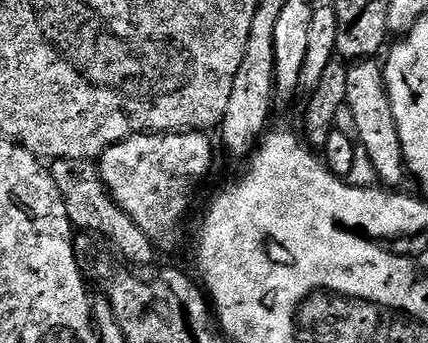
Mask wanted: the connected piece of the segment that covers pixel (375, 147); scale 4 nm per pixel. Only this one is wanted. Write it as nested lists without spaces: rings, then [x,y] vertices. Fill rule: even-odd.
[[[357,62],[348,69],[345,107],[351,110],[351,118],[355,122],[356,143],[360,151],[371,160],[378,181],[386,189],[400,189],[397,187],[405,180],[407,154],[399,142],[397,123],[385,86],[385,73],[380,63]]]

